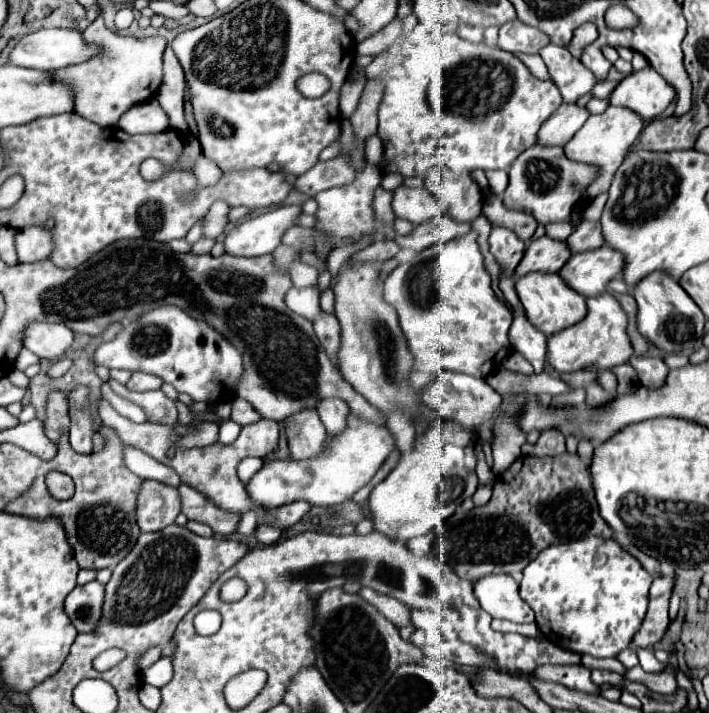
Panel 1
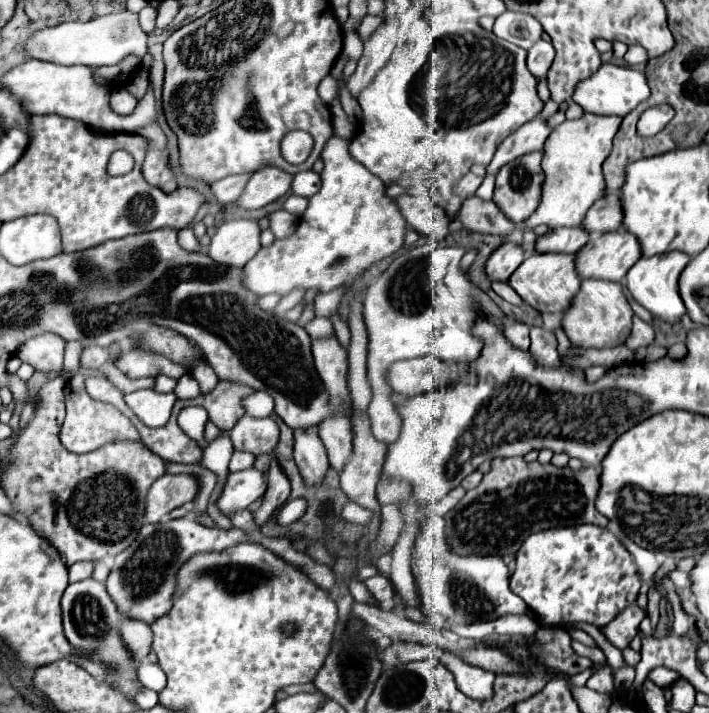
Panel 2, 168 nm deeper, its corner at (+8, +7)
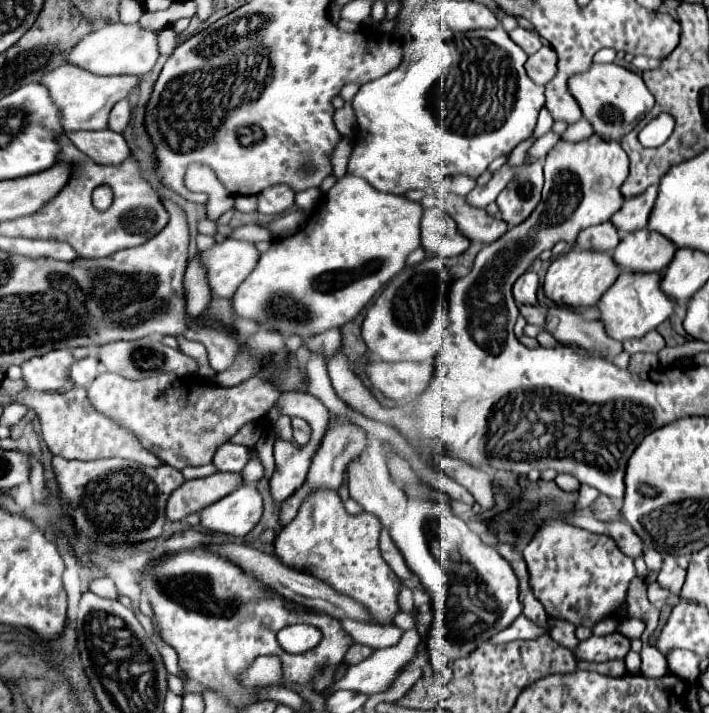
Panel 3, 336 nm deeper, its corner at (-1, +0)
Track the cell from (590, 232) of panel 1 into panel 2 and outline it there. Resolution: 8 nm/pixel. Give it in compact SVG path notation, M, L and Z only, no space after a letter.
M614 192L614 194L606 194L602 200L596 200L592 204L582 226L590 234L604 234L618 230L622 226L622 220L624 220L624 210L622 210L620 192Z

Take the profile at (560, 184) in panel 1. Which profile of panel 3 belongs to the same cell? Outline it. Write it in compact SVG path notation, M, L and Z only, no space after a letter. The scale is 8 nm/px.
M535 161L531 167L523 167L507 185L507 197L505 189L497 197L497 205L501 211L501 217L509 223L509 227L519 225L523 219L531 215L531 211L537 207L541 199L543 189L543 163Z

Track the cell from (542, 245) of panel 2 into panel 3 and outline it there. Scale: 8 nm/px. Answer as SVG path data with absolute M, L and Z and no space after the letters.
M607 221L595 227L589 227L587 231L581 231L577 235L575 247L585 249L585 251L603 251L603 253L611 253L619 243L619 233L617 229Z

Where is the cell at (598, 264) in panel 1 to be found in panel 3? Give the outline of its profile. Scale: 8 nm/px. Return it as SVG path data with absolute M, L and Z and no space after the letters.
M653 231L625 233L613 251L615 265L631 273L659 273L675 255L675 245Z

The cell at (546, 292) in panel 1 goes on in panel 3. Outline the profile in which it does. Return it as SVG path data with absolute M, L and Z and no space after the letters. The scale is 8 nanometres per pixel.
M569 251L565 255L559 255L551 261L545 279L543 279L543 293L547 299L551 299L555 305L567 305L567 307L593 307L601 299L601 295L613 285L613 281L619 275L619 267L613 263L609 253L597 253L597 251Z

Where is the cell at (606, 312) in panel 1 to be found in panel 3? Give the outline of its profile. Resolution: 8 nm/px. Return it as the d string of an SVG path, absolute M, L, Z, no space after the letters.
M623 271L619 279L603 293L603 297L597 303L599 321L603 323L611 339L621 343L627 339L641 339L647 331L655 329L675 311L675 303L659 291L659 279L661 279L661 273Z

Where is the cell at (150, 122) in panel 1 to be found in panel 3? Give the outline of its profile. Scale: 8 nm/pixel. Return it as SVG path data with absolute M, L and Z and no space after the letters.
M121 99L121 101L113 107L113 111L111 111L109 129L111 129L111 131L117 131L117 133L123 133L123 129L125 129L127 123L129 123L129 115L131 115L129 103L127 103L127 99Z

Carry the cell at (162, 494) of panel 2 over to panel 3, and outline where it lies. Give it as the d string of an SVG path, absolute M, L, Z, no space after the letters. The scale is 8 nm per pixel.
M213 473L205 479L191 479L177 487L165 507L165 515L171 521L181 521L191 513L203 511L207 505L229 495L241 485L239 473Z

